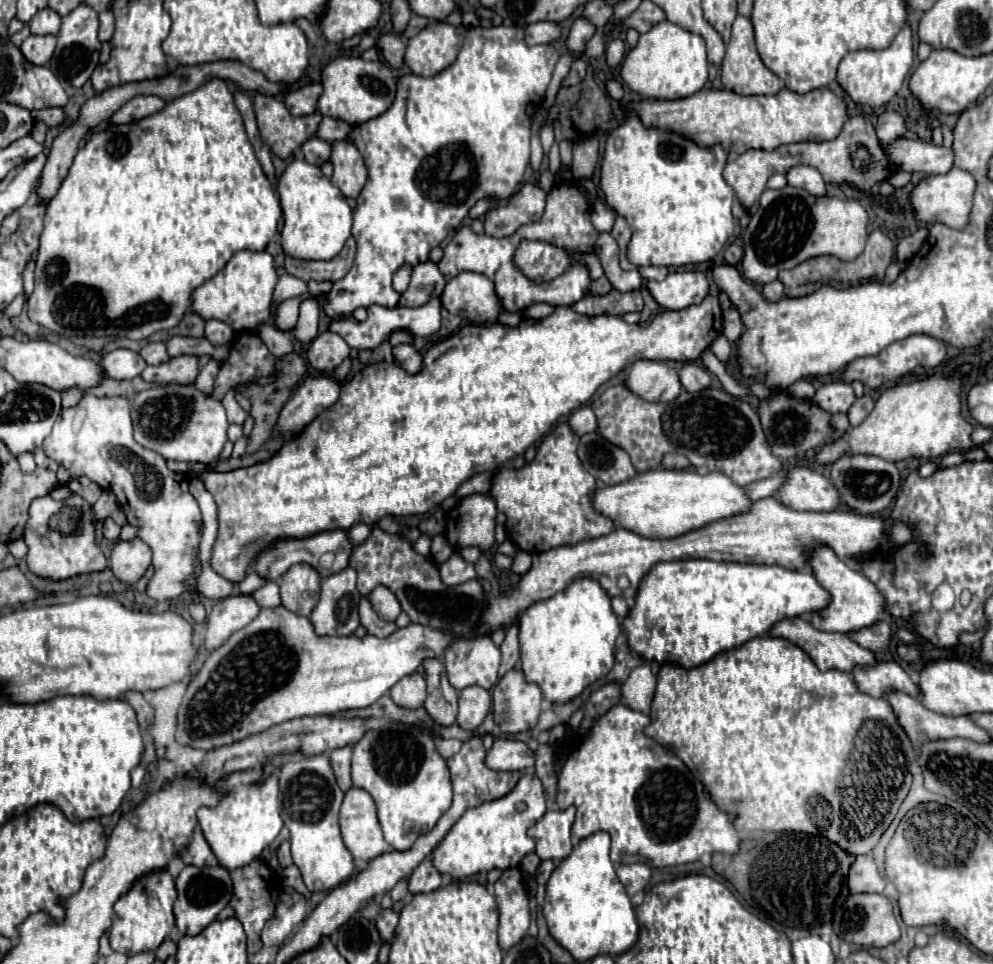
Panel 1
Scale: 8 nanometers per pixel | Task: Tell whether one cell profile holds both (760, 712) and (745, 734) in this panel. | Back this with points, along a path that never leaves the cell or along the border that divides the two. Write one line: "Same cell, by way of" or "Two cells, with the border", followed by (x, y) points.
Same cell, by way of (749, 718), (746, 734)

